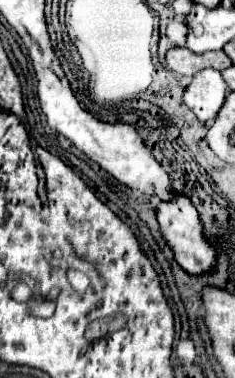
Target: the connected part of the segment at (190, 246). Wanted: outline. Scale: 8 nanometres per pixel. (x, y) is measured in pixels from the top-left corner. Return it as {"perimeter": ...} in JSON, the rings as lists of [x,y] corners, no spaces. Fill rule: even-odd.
{"perimeter":[[[174,193],[170,201],[162,201],[158,197],[148,197],[148,203],[154,207],[156,211],[156,221],[160,225],[160,233],[164,237],[164,241],[172,247],[174,251],[174,259],[176,263],[194,275],[206,273],[210,271],[210,267],[214,265],[214,247],[210,247],[210,243],[204,241],[202,235],[202,223],[198,217],[196,207],[190,203],[190,199],[184,193]]]}

